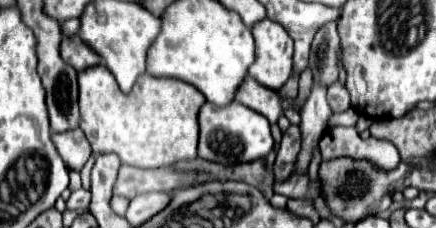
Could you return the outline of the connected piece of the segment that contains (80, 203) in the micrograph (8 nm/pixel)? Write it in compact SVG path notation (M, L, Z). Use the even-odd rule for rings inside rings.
M80 188L80 190L76 190L76 192L70 194L70 198L68 198L68 202L66 202L66 208L68 208L68 210L74 210L74 208L88 208L90 198L92 198L92 194L90 194L88 190Z

